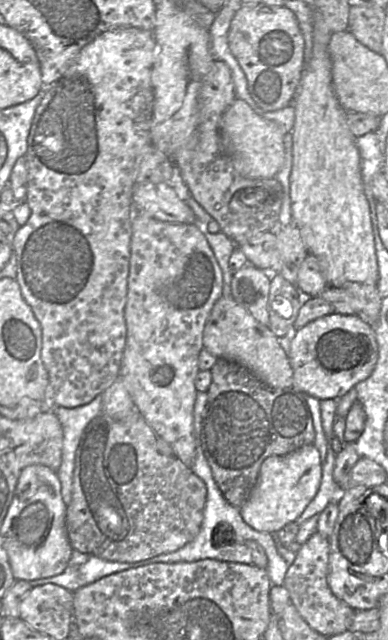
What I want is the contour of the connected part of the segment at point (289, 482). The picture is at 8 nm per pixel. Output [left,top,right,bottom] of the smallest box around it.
[239,444,322,533]

